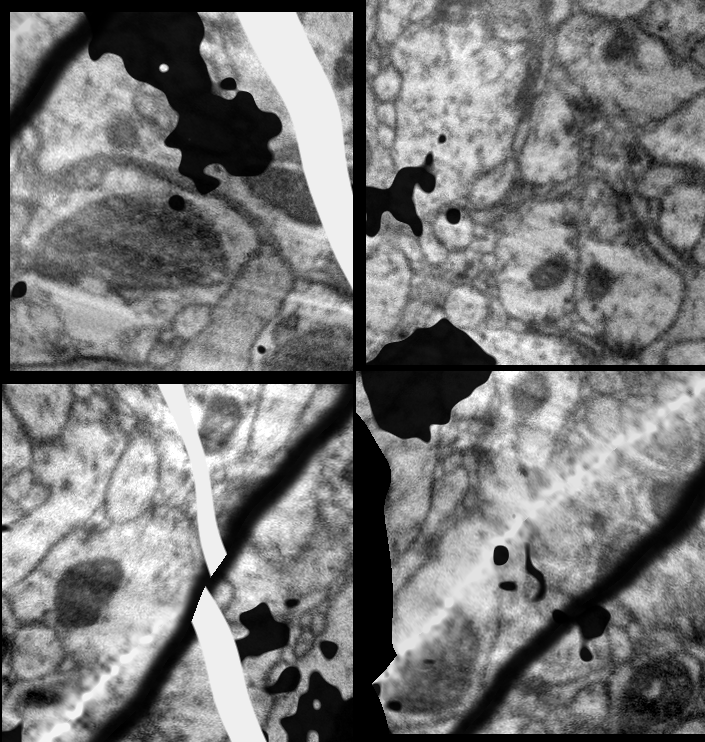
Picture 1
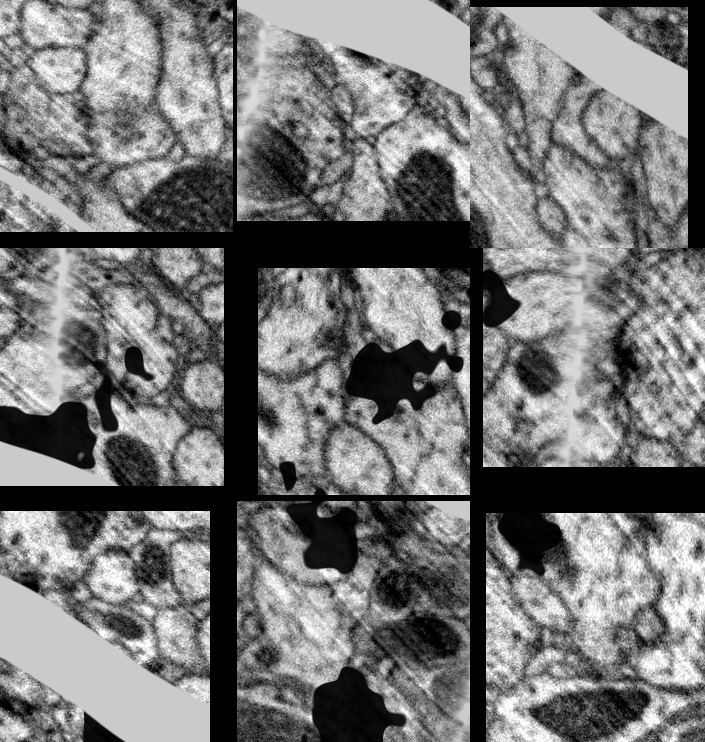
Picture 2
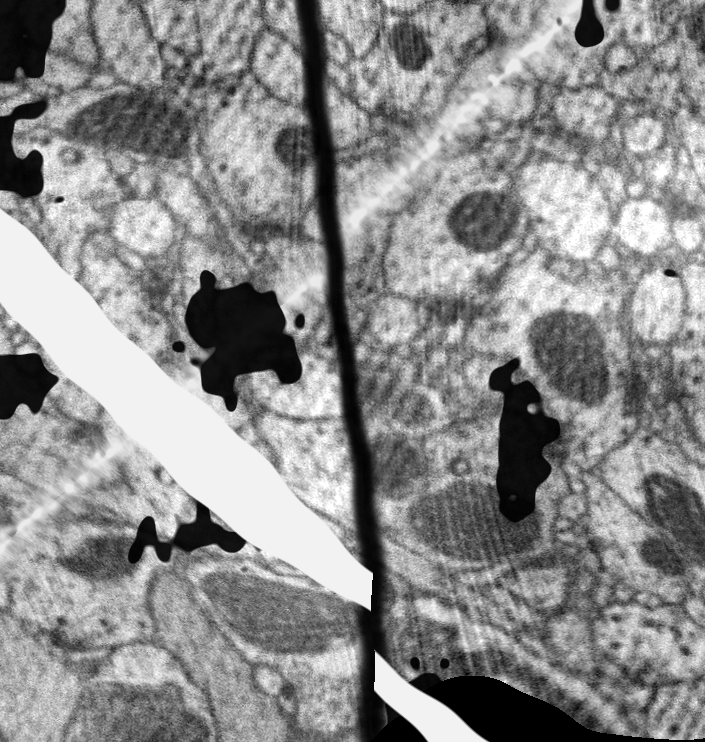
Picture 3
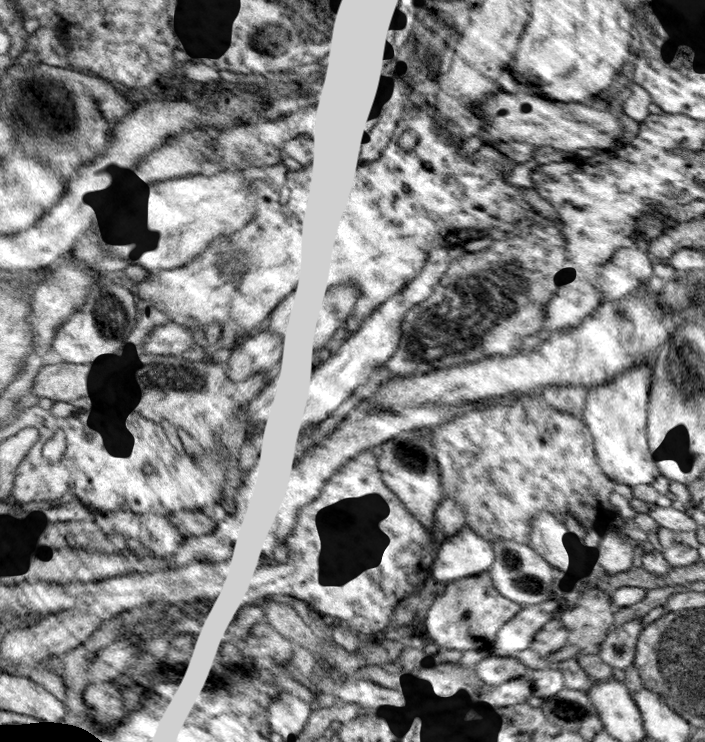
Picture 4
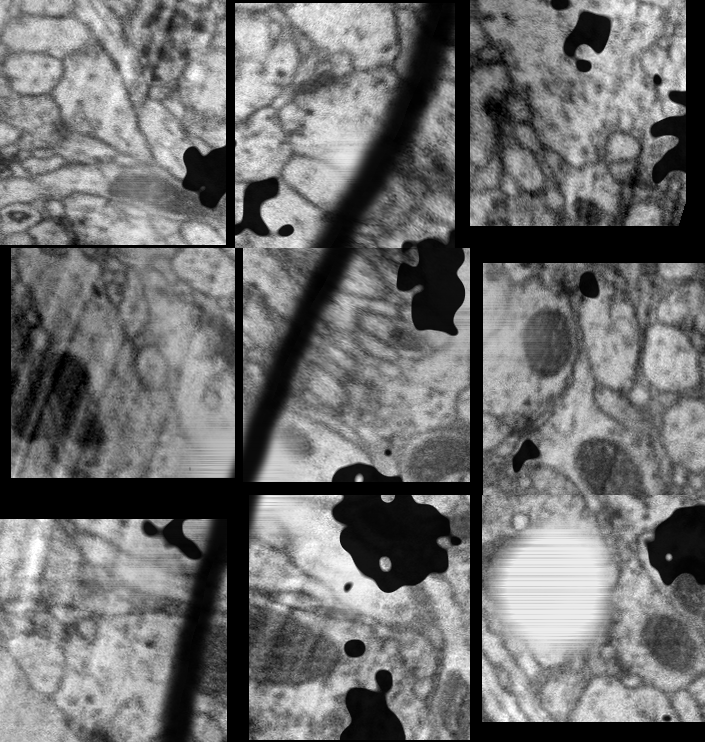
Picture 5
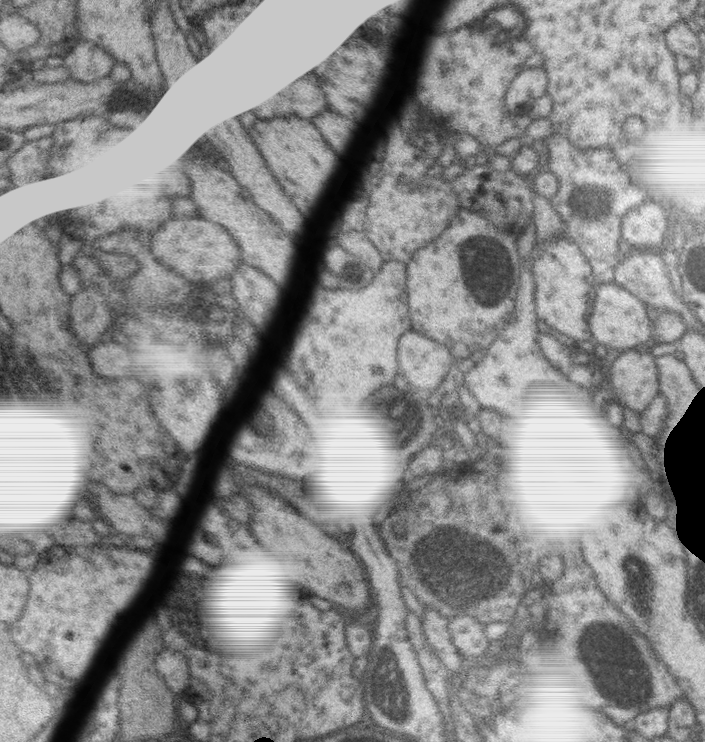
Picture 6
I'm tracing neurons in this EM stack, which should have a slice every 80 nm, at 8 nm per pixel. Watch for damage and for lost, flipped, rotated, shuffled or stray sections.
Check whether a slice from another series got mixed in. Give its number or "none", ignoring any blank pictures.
4

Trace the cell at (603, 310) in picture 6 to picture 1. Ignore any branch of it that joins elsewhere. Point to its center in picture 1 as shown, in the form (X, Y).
(467, 307)

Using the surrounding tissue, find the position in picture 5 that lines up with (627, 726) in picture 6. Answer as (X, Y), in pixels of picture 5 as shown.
(680, 699)

